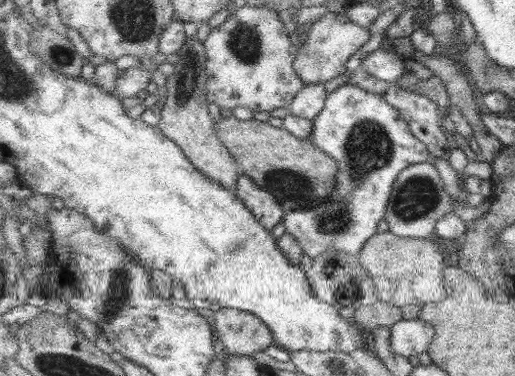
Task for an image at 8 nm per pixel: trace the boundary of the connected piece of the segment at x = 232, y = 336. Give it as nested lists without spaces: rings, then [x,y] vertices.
[[[220,307],[213,312],[212,323],[228,353],[250,357],[275,343],[272,330],[251,312]]]

